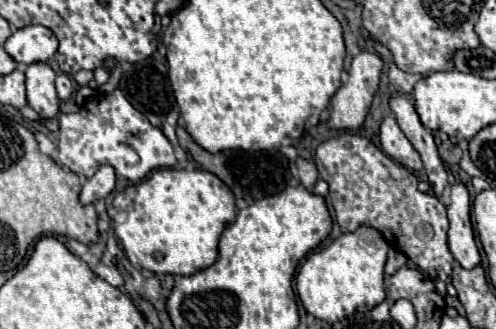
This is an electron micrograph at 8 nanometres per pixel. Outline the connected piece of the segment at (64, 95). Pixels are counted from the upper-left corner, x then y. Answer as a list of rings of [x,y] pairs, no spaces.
[[[65,73],[57,75],[57,97],[61,101],[65,101],[71,97],[71,93],[73,93],[73,83],[71,83],[69,75],[65,75]]]

